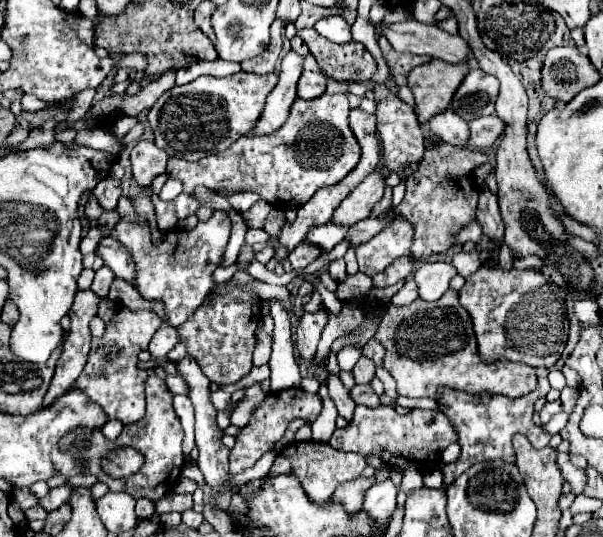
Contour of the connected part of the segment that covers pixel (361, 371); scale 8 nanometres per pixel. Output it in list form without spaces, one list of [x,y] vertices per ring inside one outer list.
[[[362,356],[362,358],[358,360],[358,364],[354,366],[354,370],[352,370],[352,374],[354,374],[354,378],[356,378],[356,384],[370,384],[370,380],[374,378],[374,372],[376,372],[376,366],[374,366],[374,362],[372,362],[370,358],[366,358],[366,356]]]

